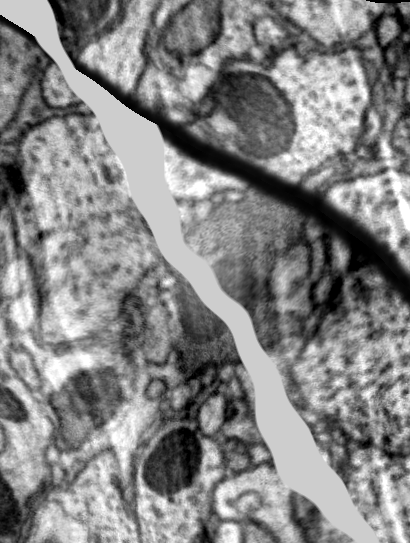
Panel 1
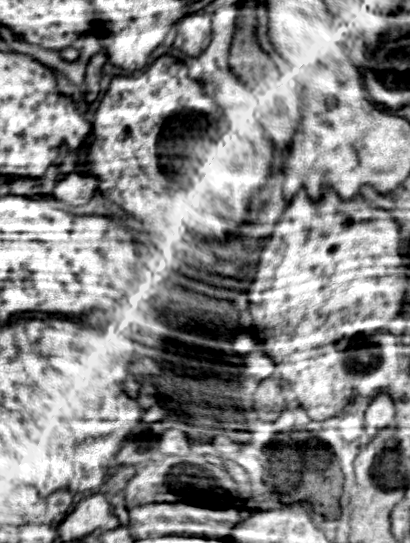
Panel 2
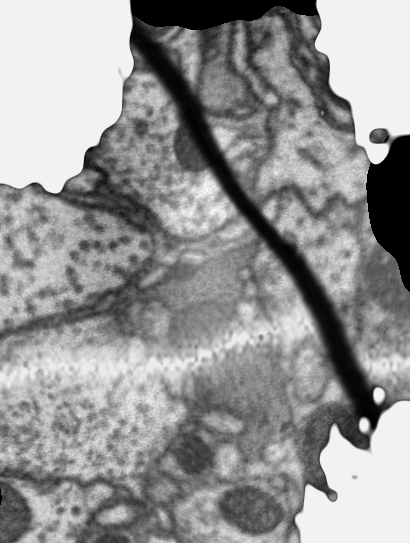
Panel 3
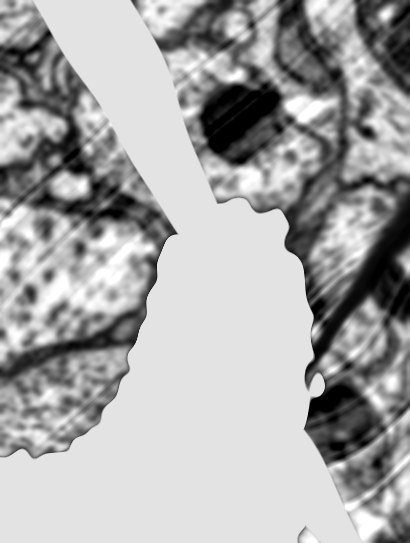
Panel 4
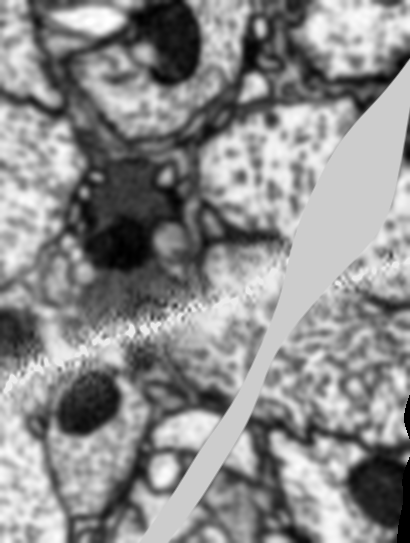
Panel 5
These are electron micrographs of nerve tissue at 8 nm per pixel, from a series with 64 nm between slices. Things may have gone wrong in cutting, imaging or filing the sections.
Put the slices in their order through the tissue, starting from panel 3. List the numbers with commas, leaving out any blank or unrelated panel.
3, 2, 4, 5, 1

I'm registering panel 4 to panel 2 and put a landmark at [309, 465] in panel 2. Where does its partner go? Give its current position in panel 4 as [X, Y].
[340, 423]

